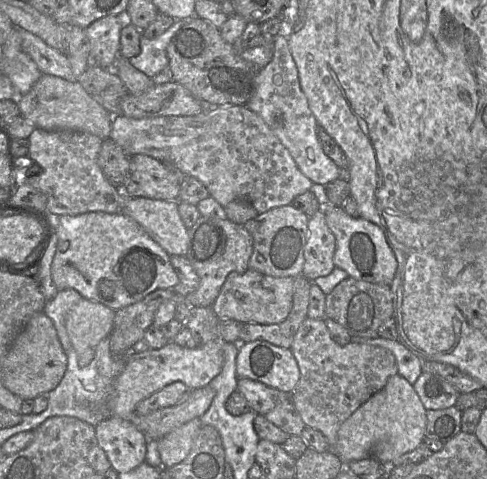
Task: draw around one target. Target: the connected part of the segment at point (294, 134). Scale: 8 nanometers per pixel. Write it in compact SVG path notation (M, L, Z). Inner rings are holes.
M285 34L274 36L273 57L254 78L246 106L264 120L289 151L299 170L313 183L325 186L344 175L344 171L324 153L319 142L319 125L301 89L298 70Z

